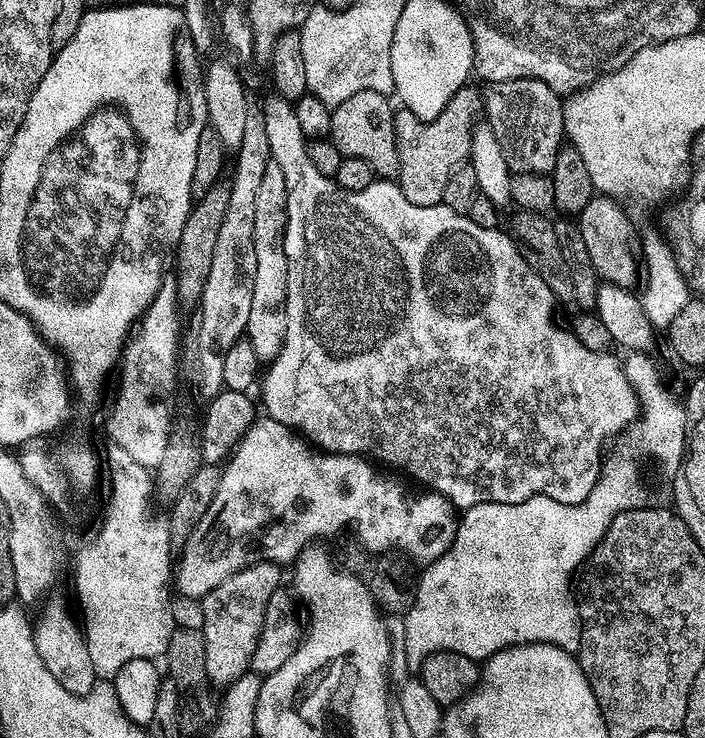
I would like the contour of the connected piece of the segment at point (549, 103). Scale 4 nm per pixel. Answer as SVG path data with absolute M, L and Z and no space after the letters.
M530 78L488 84L483 97L483 115L486 117L487 127L491 128L494 138L498 138L498 146L502 146L502 154L506 154L506 162L511 172L551 173L555 159L566 140L561 97L554 90L550 90L546 82Z

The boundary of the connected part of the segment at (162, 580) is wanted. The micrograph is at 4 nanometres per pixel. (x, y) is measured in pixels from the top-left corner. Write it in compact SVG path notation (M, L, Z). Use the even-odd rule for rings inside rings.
M107 450L104 452L104 472L106 477L110 480L110 484L113 485L113 489L106 492L106 499L104 502L104 507L102 510L102 515L99 517L98 525L100 524L100 529L97 530L96 533L93 534L92 540L88 540L85 542L84 545L81 546L80 549L77 550L77 552L74 552L74 568L76 564L76 596L78 599L80 599L80 612L82 615L84 615L84 620L82 619L82 627L84 630L84 637L86 638L86 646L90 650L90 662L94 662L94 670L96 671L97 677L100 678L112 678L116 675L116 672L118 672L122 666L126 665L128 662L131 662L135 659L148 659L155 661L157 658L163 657L165 653L167 653L168 647L170 646L170 638L172 637L173 632L176 631L178 627L178 621L176 621L176 616L174 613L172 613L172 604L170 601L168 601L168 588L170 592L170 581L173 579L174 576L174 548L172 552L172 547L174 547L174 541L172 538L172 529L170 527L169 521L167 519L164 520L163 518L154 510L152 506L152 480L154 484L154 478L151 474L151 471L144 467L139 465L137 461L129 453L127 453L126 450L123 450L122 452L114 452L114 450ZM110 510L120 510L118 512L118 516L122 516L122 520L110 520Z

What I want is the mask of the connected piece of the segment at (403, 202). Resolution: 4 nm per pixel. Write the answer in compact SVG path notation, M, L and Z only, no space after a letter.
M279 94L271 95L265 98L264 105L258 108L258 112L264 118L266 139L270 142L272 160L278 162L278 166L282 166L282 178L286 178L288 221L286 222L286 230L284 231L284 249L286 250L286 258L288 259L288 293L286 294L286 338L284 339L284 345L276 356L276 359L267 365L266 371L262 376L262 388L264 384L264 408L268 411L265 413L271 419L282 422L287 428L291 428L293 432L299 434L303 439L311 442L315 447L325 452L341 452L344 456L361 456L375 462L377 465L383 466L385 469L397 468L398 471L405 472L409 476L409 478L407 477L409 481L417 480L420 483L417 485L434 491L440 496L445 496L451 502L453 508L457 510L463 510L470 506L478 506L486 502L517 504L531 496L549 496L563 504L581 504L590 494L590 490L594 490L594 486L600 478L602 471L600 455L604 452L604 443L611 436L618 435L627 424L635 425L640 415L640 400L636 397L634 390L630 386L630 382L626 378L623 363L619 359L615 360L612 354L586 350L586 346L582 346L578 342L578 338L572 336L571 331L568 331L565 327L564 329L559 328L552 321L554 297L550 286L546 286L546 282L542 282L542 278L538 278L536 271L524 261L524 255L521 254L515 239L509 233L507 236L504 230L500 228L482 230L482 226L474 226L474 222L469 216L463 216L454 210L450 210L450 206L446 206L443 202L434 206L414 206L414 202L410 202L410 198L406 198L406 194L402 194L399 183L390 180L380 180L377 183L366 186L366 190L354 190L353 192L342 190L342 186L338 186L333 177L320 173L314 167L314 162L310 162L310 154L308 153L305 136L302 130L299 129L298 119L295 118L293 101L285 100Z

